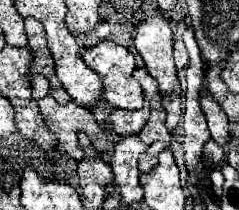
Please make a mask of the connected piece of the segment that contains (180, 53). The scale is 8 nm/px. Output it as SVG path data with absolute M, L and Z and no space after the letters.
M182 41L174 43L174 63L176 63L176 69L184 69L188 65L188 51Z

